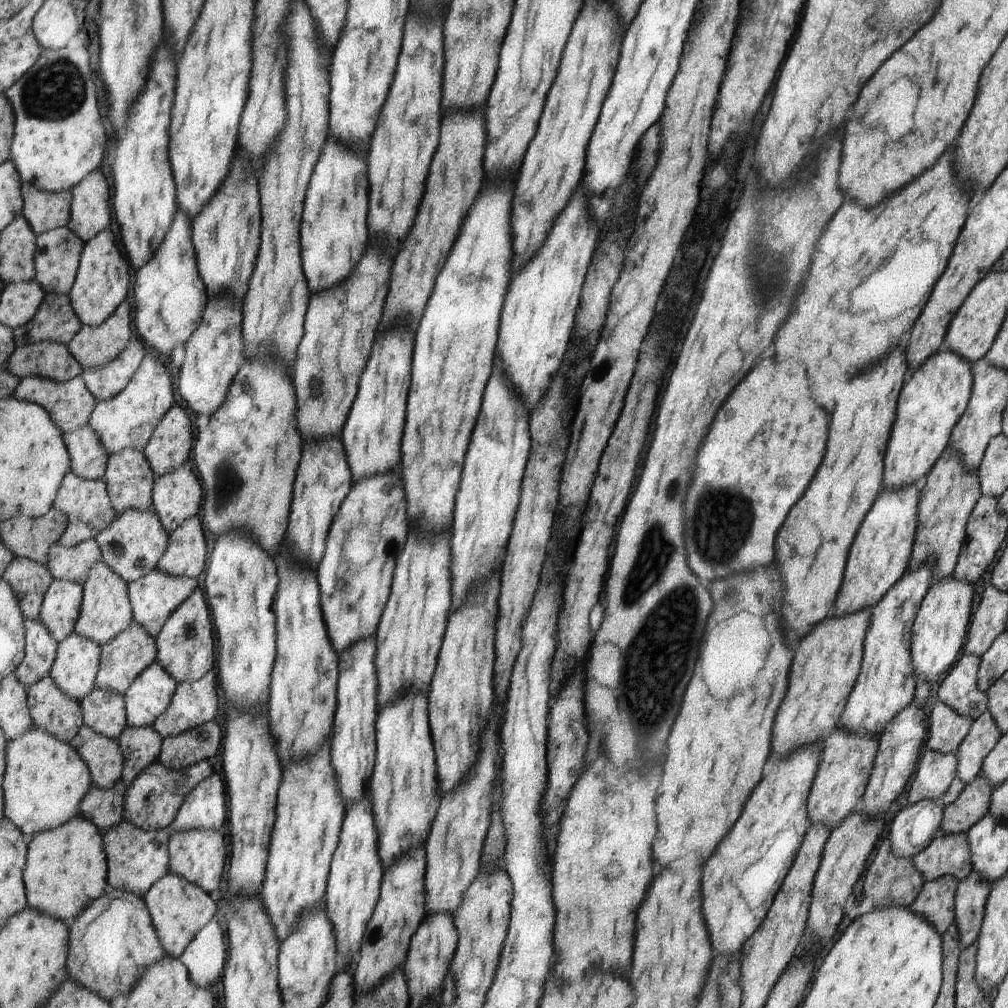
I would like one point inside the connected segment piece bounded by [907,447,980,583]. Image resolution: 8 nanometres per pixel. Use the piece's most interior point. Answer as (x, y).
(946, 500)

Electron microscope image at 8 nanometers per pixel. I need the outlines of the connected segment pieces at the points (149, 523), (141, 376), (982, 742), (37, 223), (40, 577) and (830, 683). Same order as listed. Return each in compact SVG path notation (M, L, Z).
M154 508L150 510L133 509L117 517L105 531L102 531L95 540L100 545L103 559L109 568L129 584L140 580L148 573L158 568L161 558L167 551L170 533L161 524Z
M153 351L147 354L140 370L128 388L111 401L98 401L90 421L108 454L117 455L126 449L144 451L157 431L158 425L175 405L173 382L166 361Z
M987 710L970 722L969 731L954 753L958 761L956 777L964 786L978 777L982 761L1001 736Z
M23 184L24 218L32 230L41 235L51 230L68 227L72 219L71 191L59 193L46 192L31 184Z
M17 557L9 566L3 580L15 590L24 617L40 621L44 597L55 580L47 566L27 558Z
M869 609L837 620L825 618L823 628L819 622L799 642L789 668L787 692L773 720L771 754L781 758L793 750L797 751L799 746L813 745L823 740L837 726L860 670L863 638L869 618Z

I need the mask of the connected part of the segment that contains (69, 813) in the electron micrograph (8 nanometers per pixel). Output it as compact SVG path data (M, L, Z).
M34 726L25 732L25 736L21 736L19 740L9 744L7 760L9 760L9 768L5 774L5 814L9 820L13 820L17 824L17 828L21 828L25 834L33 836L33 834L39 834L45 830L60 828L69 820L79 816L79 807L94 783L88 764L83 761L80 753L71 744L59 741L51 733Z

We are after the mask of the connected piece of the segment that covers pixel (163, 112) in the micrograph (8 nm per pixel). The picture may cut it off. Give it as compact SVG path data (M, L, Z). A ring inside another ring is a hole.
M163 46L157 52L157 60L151 66L145 92L137 100L121 144L117 146L117 162L113 168L115 190L113 207L117 214L117 227L121 232L121 243L128 253L135 272L144 268L156 256L164 244L177 214L176 180L169 164L169 124L177 86L177 66L171 52Z

